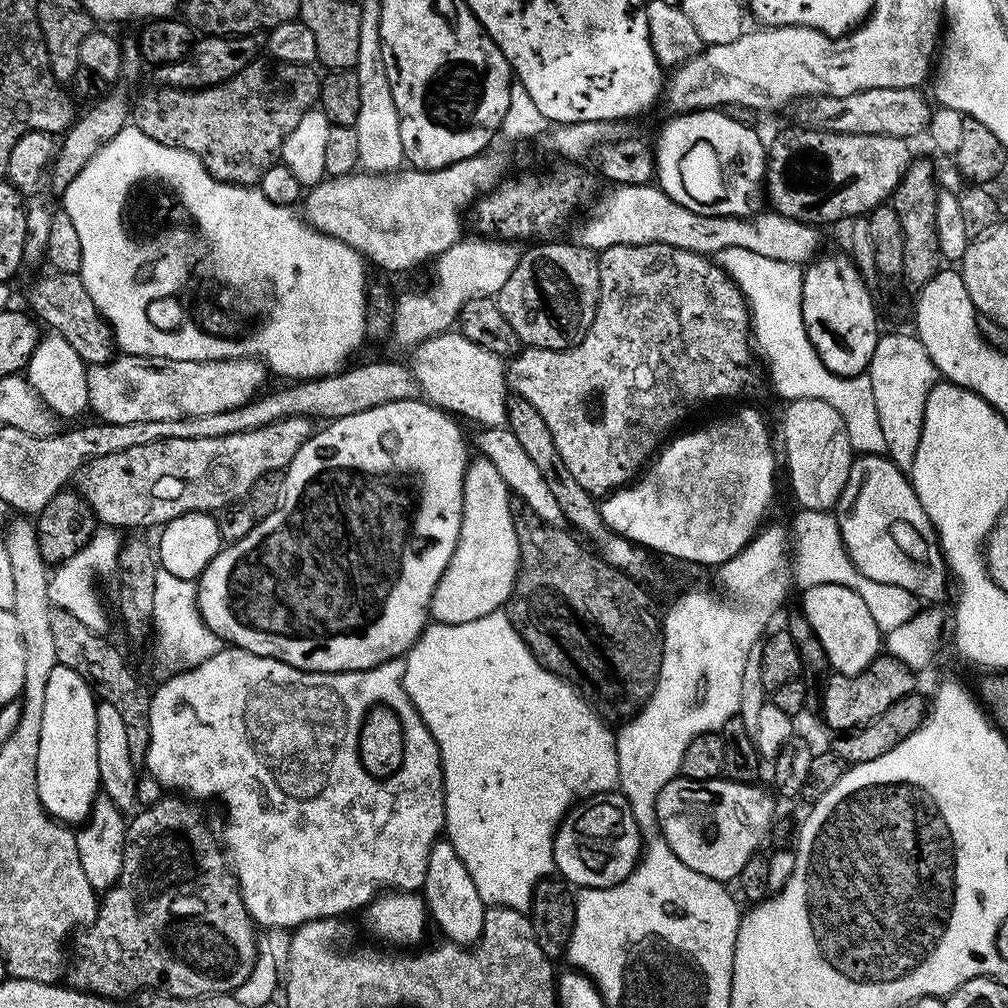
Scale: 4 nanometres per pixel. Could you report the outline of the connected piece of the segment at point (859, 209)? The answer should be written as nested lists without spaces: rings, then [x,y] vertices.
[[[807,126],[795,127],[782,129],[773,138],[772,144],[770,140],[767,145],[762,188],[766,193],[767,203],[768,200],[772,203],[769,204],[771,211],[797,220],[799,224],[834,226],[840,220],[871,212],[891,197],[914,156],[908,149],[909,141],[902,138],[882,134],[842,134]]]

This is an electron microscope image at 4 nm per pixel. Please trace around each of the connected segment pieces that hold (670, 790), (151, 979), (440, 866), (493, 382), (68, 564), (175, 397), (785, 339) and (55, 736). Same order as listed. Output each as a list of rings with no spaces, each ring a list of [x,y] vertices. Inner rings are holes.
[[[679,775],[662,786],[656,799],[656,825],[670,850],[674,850],[677,858],[686,862],[690,870],[698,870],[698,874],[706,874],[706,878],[721,882],[735,881],[739,877],[742,866],[746,866],[746,862],[757,855],[759,848],[756,847],[763,842],[767,832],[769,835],[773,824],[772,800],[756,784],[740,784],[737,780],[727,778],[687,780]]]
[[[180,794],[161,795],[160,801],[151,806],[144,806],[135,813],[136,817],[127,821],[128,833],[124,835],[124,857],[122,858],[122,874],[113,888],[103,893],[99,901],[96,916],[91,924],[83,930],[75,933],[70,948],[76,951],[76,957],[71,957],[70,967],[66,972],[66,984],[78,992],[91,992],[94,996],[104,996],[107,1000],[123,1002],[124,999],[135,997],[142,990],[157,988],[159,992],[169,992],[178,998],[198,998],[209,996],[219,992],[235,993],[238,986],[250,978],[256,961],[256,946],[258,943],[257,925],[251,914],[246,910],[240,893],[240,883],[232,872],[232,866],[228,862],[227,855],[222,847],[221,841],[208,829],[204,816],[195,808],[197,805],[191,799]]]
[[[446,838],[437,840],[430,850],[430,862],[426,866],[426,878],[422,889],[424,904],[428,907],[431,923],[444,931],[443,939],[454,944],[471,946],[482,934],[482,922],[486,905],[474,887],[466,866],[462,866],[462,858],[458,858],[458,850]]]
[[[456,330],[428,337],[413,349],[411,356],[411,370],[429,403],[474,420],[484,428],[507,427],[507,371],[501,357],[470,342]]]
[[[107,526],[97,530],[90,538],[87,546],[82,550],[78,550],[78,554],[74,554],[74,558],[63,561],[51,573],[51,603],[57,608],[64,608],[70,614],[74,614],[74,618],[78,618],[78,622],[86,622],[86,626],[90,626],[98,633],[103,633],[105,631],[104,627],[108,624],[108,620],[104,617],[103,606],[96,601],[96,592],[92,589],[92,579],[95,578],[96,572],[115,573],[121,547],[122,536],[119,531]]]
[[[127,354],[117,355],[107,364],[94,364],[88,370],[88,406],[94,413],[97,412],[99,419],[103,422],[162,422],[174,418],[190,418],[194,414],[218,414],[226,410],[241,407],[253,399],[261,391],[264,384],[264,372],[266,368],[259,359],[237,359],[237,360],[213,360],[208,361],[171,361],[170,358],[138,357]]]
[[[727,248],[718,254],[718,263],[728,276],[740,287],[744,301],[752,317],[752,339],[755,351],[768,363],[768,376],[772,379],[772,388],[785,401],[801,400],[802,398],[818,398],[818,402],[830,402],[838,414],[842,414],[842,422],[846,422],[846,434],[850,438],[853,453],[866,456],[882,456],[886,453],[885,435],[878,422],[877,407],[874,404],[874,393],[867,375],[839,376],[830,370],[818,358],[810,338],[806,334],[806,326],[802,322],[802,282],[804,268],[799,264],[778,262],[778,258],[766,258],[762,254],[754,254],[754,250]]]
[[[56,664],[46,685],[46,703],[42,713],[42,734],[38,737],[38,798],[53,820],[79,826],[92,813],[92,803],[101,791],[98,774],[98,697],[82,674]]]

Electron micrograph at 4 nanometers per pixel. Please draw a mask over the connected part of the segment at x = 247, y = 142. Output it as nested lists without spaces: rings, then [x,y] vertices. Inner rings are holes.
[[[258,58],[246,70],[234,74],[221,84],[209,88],[165,88],[152,86],[149,92],[135,97],[130,108],[131,127],[142,130],[154,142],[178,147],[194,154],[214,179],[222,183],[259,185],[262,174],[280,160],[280,151],[286,142],[286,134],[302,122],[307,112],[317,107],[320,99],[321,77],[316,76],[315,67],[294,62],[282,62],[271,58]]]

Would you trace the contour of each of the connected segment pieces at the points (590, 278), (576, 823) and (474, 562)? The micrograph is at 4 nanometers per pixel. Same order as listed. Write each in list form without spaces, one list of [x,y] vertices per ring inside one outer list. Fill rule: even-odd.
[[[579,242],[540,244],[521,255],[506,286],[495,297],[506,322],[514,326],[521,345],[572,348],[586,338],[600,301],[600,261],[593,249]]]
[[[619,790],[596,792],[579,801],[556,827],[552,843],[552,863],[555,871],[577,889],[609,888],[622,882],[635,870],[642,855],[640,827]]]
[[[481,455],[469,459],[458,542],[432,595],[430,616],[435,623],[474,622],[474,618],[486,618],[486,614],[501,611],[507,605],[520,572],[517,517],[512,516],[511,503],[506,482],[502,482],[494,462]]]

